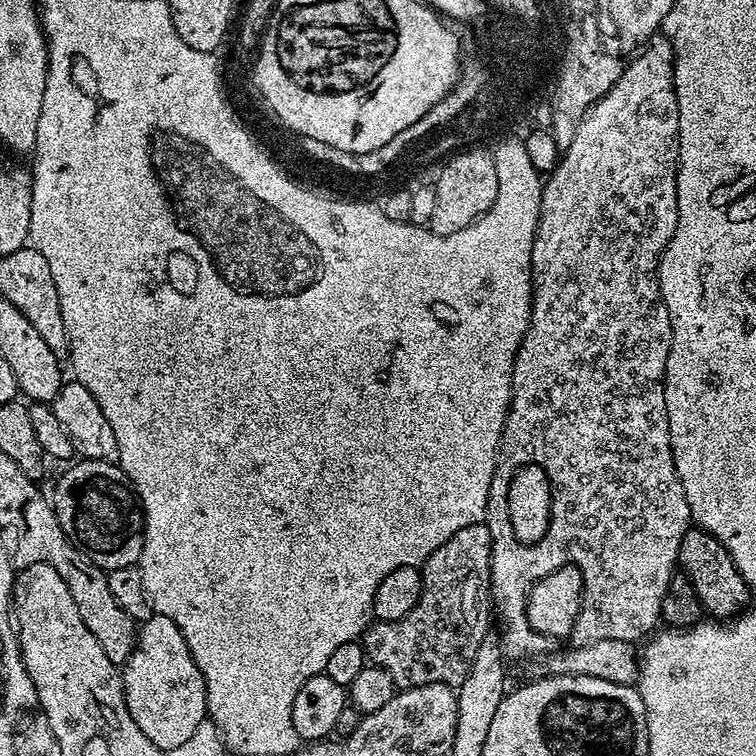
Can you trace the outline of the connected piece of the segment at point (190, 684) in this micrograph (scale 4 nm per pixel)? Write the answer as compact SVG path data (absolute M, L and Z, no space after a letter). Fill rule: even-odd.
M153 614L149 620L139 625L136 638L136 649L130 654L128 663L123 665L122 679L124 694L128 701L130 718L159 748L169 749L182 746L182 742L190 739L190 734L198 730L198 726L205 723L208 710L208 699L204 689L204 679L190 654L190 646L186 646L186 638L182 638L182 630L170 618Z

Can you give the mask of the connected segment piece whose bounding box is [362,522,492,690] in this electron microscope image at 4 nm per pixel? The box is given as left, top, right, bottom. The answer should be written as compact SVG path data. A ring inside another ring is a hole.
M481 522L454 534L420 568L420 601L401 620L369 623L362 637L365 657L390 676L397 689L431 684L463 684L476 661L476 647L485 639L480 625L480 599L490 592L492 539L488 525Z

